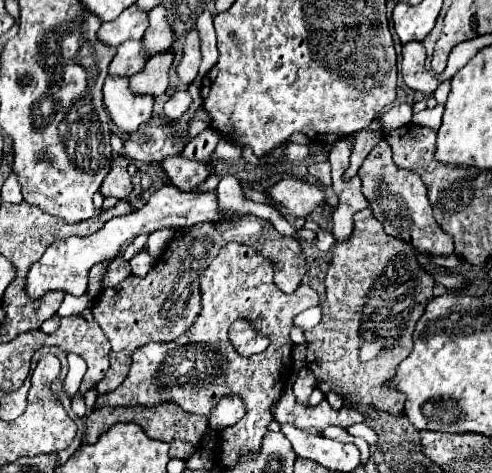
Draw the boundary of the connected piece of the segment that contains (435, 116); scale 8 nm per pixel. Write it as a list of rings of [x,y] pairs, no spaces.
[[[436,105],[434,109],[424,109],[424,111],[416,113],[412,117],[412,123],[422,125],[422,127],[430,127],[430,129],[438,129],[442,123],[442,113],[444,113],[444,105]]]

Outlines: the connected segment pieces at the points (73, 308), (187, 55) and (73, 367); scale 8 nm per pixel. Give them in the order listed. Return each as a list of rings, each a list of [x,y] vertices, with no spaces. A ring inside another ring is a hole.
[[[86,293],[82,297],[72,297],[72,295],[66,295],[60,309],[58,309],[58,317],[66,317],[66,315],[72,315],[72,313],[78,313],[80,309],[84,311],[86,307],[92,307],[94,299]]]
[[[192,29],[186,37],[186,45],[184,45],[184,55],[182,61],[176,69],[180,83],[192,83],[194,77],[198,75],[198,67],[202,63],[202,53],[200,53],[200,37],[198,31]]]
[[[74,353],[68,355],[68,375],[66,375],[66,381],[64,381],[64,389],[68,395],[74,395],[80,387],[80,381],[86,373],[86,361]]]

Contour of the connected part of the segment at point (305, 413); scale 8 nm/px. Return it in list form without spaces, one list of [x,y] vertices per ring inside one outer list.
[[[286,385],[286,389],[280,393],[276,399],[278,403],[272,405],[272,415],[274,421],[278,423],[292,423],[300,429],[310,429],[314,427],[316,431],[324,431],[330,425],[338,425],[342,429],[348,429],[354,423],[364,423],[366,415],[360,413],[354,407],[342,407],[342,409],[332,409],[328,401],[322,401],[316,407],[300,405],[292,393],[292,385]]]

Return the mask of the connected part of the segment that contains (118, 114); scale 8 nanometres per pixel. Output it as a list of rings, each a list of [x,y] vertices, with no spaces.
[[[106,77],[104,103],[112,121],[124,131],[132,133],[152,117],[152,95],[134,95],[128,77]]]

